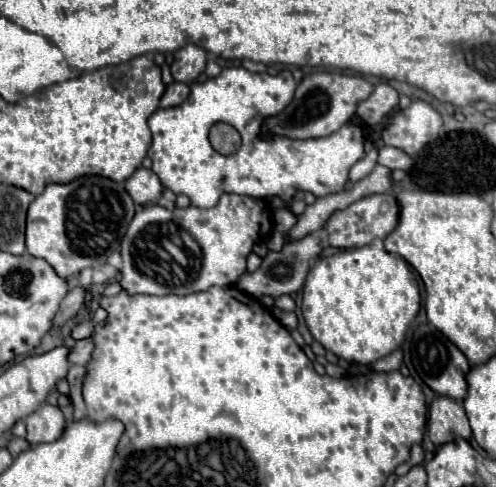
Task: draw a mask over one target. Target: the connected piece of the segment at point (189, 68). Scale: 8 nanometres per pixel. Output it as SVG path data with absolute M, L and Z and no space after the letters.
M187 44L181 50L177 50L175 60L171 64L171 74L175 82L191 84L205 70L205 64L207 64L207 52L197 44Z

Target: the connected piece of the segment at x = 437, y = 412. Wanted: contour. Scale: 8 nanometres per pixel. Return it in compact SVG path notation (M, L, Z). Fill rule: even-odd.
M439 396L429 408L429 438L435 446L451 442L455 438L471 438L471 428L465 410L459 402Z

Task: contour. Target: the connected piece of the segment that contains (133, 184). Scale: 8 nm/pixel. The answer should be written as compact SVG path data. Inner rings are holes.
M147 168L135 170L129 176L129 180L125 182L125 188L131 194L133 202L141 204L141 206L157 202L161 198L161 192L163 192L163 186L161 186L161 180L157 178L157 174L153 170L147 170Z

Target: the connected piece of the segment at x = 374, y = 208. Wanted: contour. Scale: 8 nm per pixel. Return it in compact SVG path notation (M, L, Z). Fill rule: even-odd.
M373 194L353 202L349 208L335 212L327 222L327 240L335 248L359 248L371 244L375 238L391 234L399 222L399 202L393 194Z

